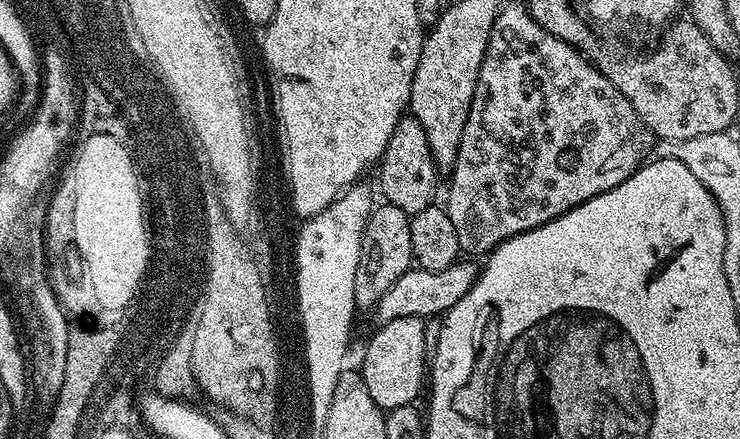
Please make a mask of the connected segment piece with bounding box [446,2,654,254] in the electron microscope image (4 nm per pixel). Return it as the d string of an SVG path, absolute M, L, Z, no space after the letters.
M506 3L490 30L485 58L481 64L481 72L478 74L477 88L474 90L473 101L470 103L469 117L466 118L465 130L462 131L456 164L450 171L452 185L448 188L446 211L450 222L454 222L461 253L487 254L502 242L523 232L534 230L570 210L574 210L582 202L586 202L598 194L606 194L606 190L614 190L614 186L626 182L626 178L633 176L649 159L648 147L651 144L654 144L654 137L634 110L634 106L630 106L626 94L622 94L622 90L618 90L618 86L614 86L614 82L610 82L610 78L604 75L603 71L597 68L589 57L572 47L571 44L567 44L566 41L559 40L557 36L550 34L529 14L523 3Z

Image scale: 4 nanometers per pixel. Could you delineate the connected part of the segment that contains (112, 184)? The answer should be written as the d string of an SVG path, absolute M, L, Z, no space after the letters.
M96 133L79 145L71 161L76 168L76 240L80 240L84 256L88 256L88 269L92 272L92 284L96 284L96 296L100 296L100 300L104 300L104 304L117 314L137 299L148 275L148 230L144 225L137 167L129 145L122 141L119 135Z

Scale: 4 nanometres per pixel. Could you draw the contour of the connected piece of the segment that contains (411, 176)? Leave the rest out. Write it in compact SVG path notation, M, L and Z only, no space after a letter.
M411 114L401 116L398 126L394 126L394 134L390 134L390 142L378 161L379 168L380 192L387 203L398 206L398 210L407 212L409 217L433 207L438 169L422 123Z

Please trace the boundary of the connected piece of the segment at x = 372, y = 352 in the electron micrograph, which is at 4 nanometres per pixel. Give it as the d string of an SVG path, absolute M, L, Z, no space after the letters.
M419 316L414 318L398 318L379 325L380 329L372 336L372 341L368 344L368 349L364 352L364 368L362 375L366 382L366 390L370 390L370 398L379 408L390 409L398 406L406 406L413 403L420 392L420 387L426 384L426 367L423 362L423 351L425 349L425 339L423 337L425 321Z

